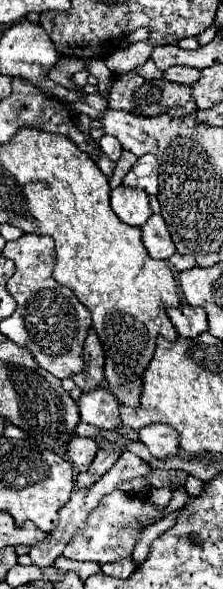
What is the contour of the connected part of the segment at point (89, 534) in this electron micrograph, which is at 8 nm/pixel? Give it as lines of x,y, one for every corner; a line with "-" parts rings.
111,492
99,500
95,510
91,512
91,518
87,518
87,526
83,526
83,530
79,530
79,534
75,534
71,542
67,542
63,556
69,560
91,560
97,564
119,562
131,556
139,534
161,518
163,508
153,506
149,500
145,500
145,496
139,498
139,494
131,496
127,492

